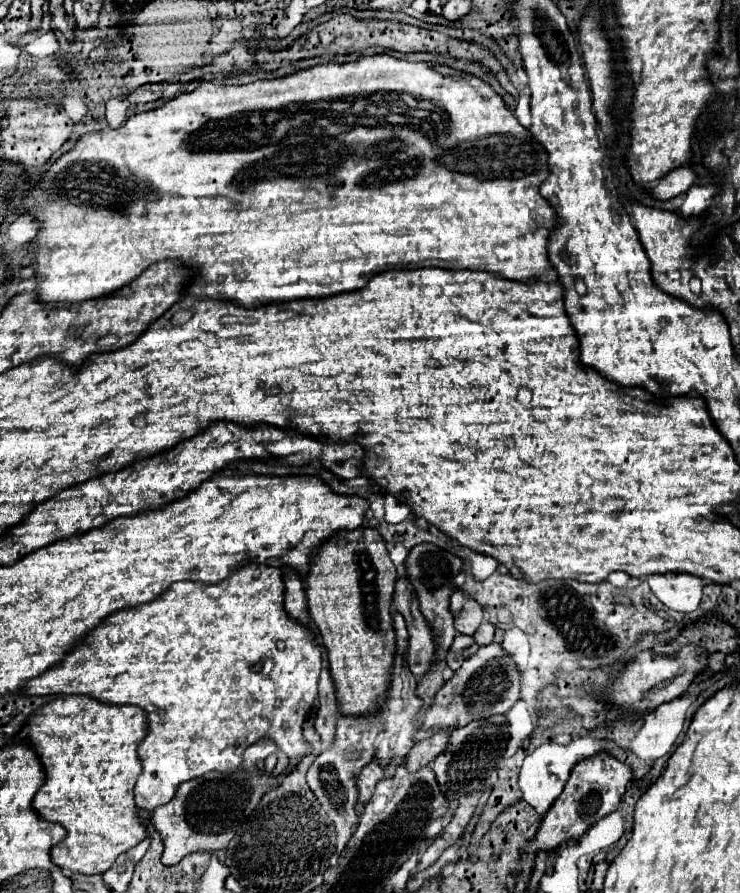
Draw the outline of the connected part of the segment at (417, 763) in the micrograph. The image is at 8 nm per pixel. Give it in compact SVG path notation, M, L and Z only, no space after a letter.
M435 732L435 734L431 734L429 738L417 742L417 744L409 750L409 754L407 754L407 758L405 758L405 768L407 768L409 772L417 772L419 768L423 768L423 766L427 766L429 762L433 762L433 760L445 750L447 738L449 738L449 732Z

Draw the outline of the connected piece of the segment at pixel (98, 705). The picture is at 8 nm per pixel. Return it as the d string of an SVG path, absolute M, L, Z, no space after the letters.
M63 696L63 698L55 698L51 702L47 702L37 714L31 714L29 720L29 734L27 734L27 742L31 744L31 748L35 750L35 754L39 756L41 764L43 764L43 770L45 770L45 784L39 788L39 792L35 794L33 798L33 810L47 822L57 822L61 824L65 830L67 830L67 836L51 848L51 860L55 866L59 866L61 870L69 870L71 874L103 874L111 868L111 864L115 862L115 858L123 852L127 852L129 848L137 846L143 838L145 838L145 828L139 824L139 818L137 818L137 806L135 806L135 800L133 800L133 786L141 774L141 760L137 756L137 744L139 740L145 738L145 732L147 732L147 726L145 726L145 712L143 710L137 710L137 706L111 706L111 704L103 704L103 702L97 702L89 696Z

